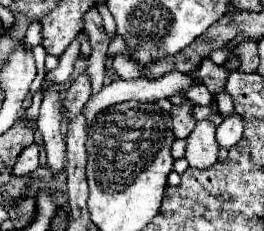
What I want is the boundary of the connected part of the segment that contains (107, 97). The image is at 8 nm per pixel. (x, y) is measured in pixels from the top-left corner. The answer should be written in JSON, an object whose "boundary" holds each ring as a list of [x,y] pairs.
{"boundary":[[[177,70],[169,72],[169,74],[163,74],[159,78],[147,78],[147,76],[139,76],[139,78],[133,78],[133,80],[117,80],[117,82],[111,82],[107,86],[103,86],[97,94],[91,94],[91,98],[87,100],[85,108],[83,108],[83,116],[87,118],[87,126],[93,122],[93,118],[109,108],[111,104],[119,104],[119,102],[125,102],[125,100],[137,100],[137,102],[157,102],[157,100],[165,100],[173,94],[179,94],[191,102],[195,102],[197,106],[209,106],[211,100],[213,100],[213,94],[197,80],[193,80],[189,74],[181,74]]]}

